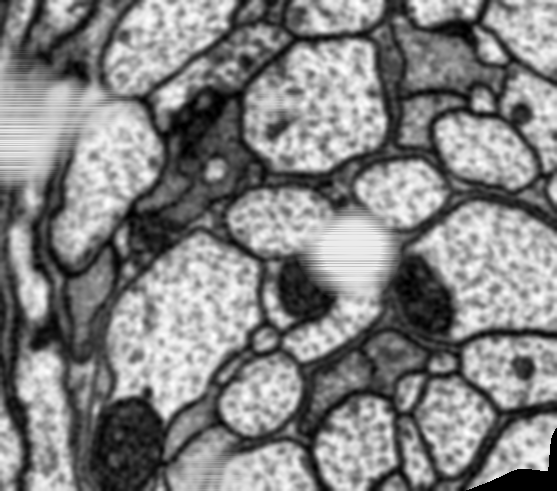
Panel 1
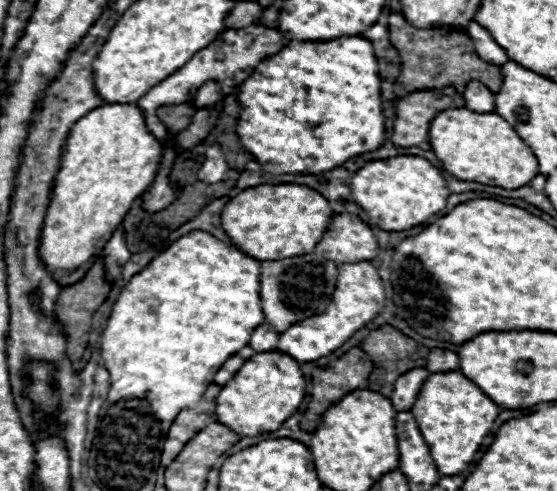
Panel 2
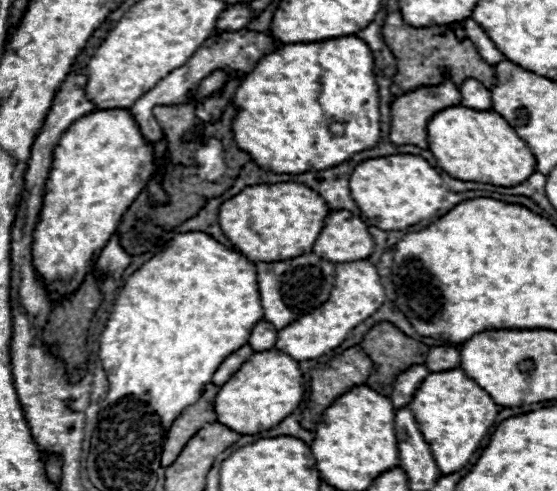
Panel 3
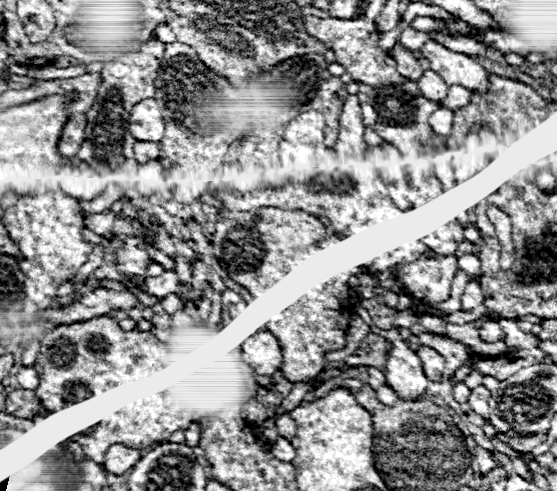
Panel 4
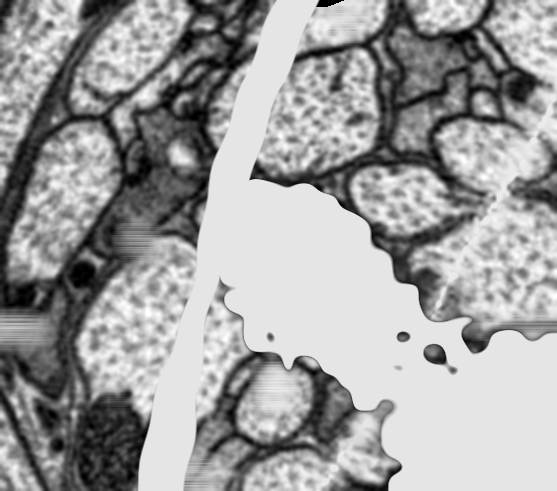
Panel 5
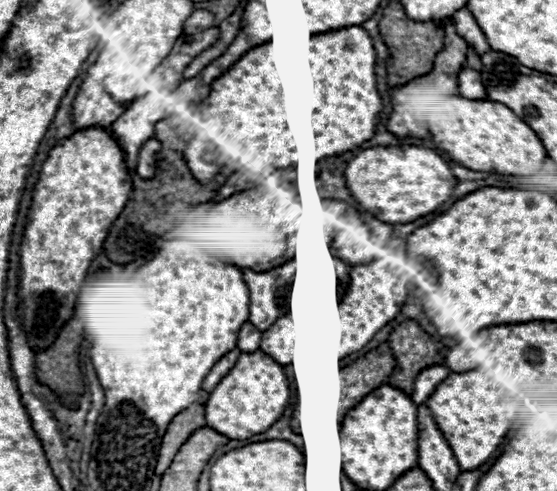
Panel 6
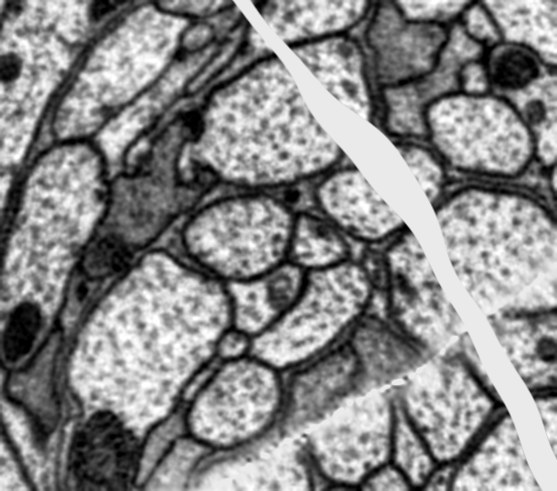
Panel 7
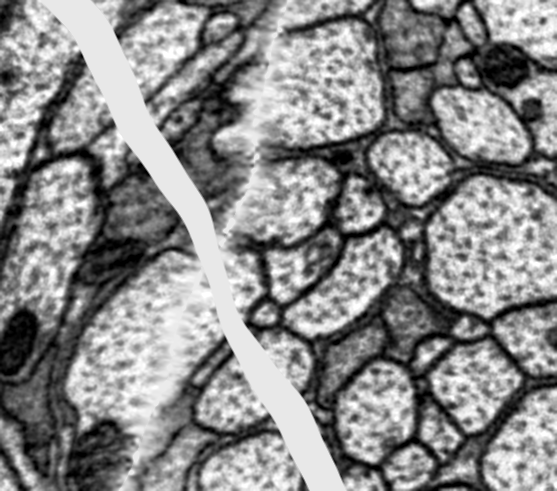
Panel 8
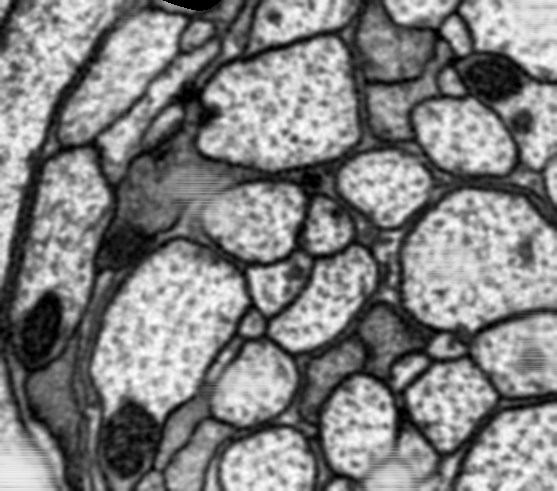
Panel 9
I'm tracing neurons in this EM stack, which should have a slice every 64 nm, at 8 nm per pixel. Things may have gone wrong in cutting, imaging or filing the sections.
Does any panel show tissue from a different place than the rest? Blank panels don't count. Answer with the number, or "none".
4

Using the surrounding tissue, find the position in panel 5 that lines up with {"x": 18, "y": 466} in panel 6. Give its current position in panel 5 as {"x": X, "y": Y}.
{"x": 3, "y": 464}

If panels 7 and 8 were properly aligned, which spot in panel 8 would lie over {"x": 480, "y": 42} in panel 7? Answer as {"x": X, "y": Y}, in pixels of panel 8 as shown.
{"x": 474, "y": 41}

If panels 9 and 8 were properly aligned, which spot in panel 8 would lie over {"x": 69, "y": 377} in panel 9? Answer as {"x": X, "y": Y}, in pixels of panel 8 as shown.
{"x": 41, "y": 400}

